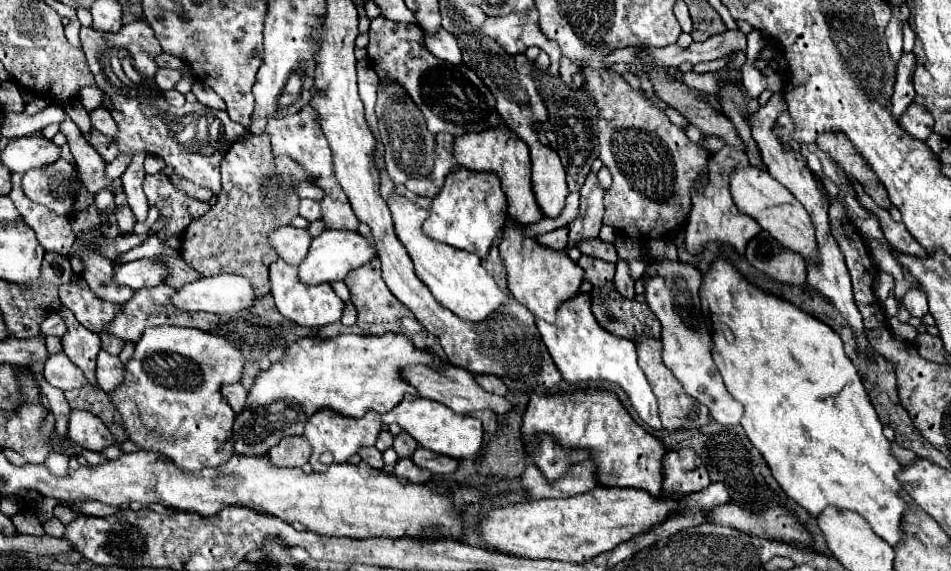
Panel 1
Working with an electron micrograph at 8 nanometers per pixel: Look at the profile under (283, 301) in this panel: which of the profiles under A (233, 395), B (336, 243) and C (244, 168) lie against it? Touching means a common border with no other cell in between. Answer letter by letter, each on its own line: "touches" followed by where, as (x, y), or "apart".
A: apart
B: touches (309, 284)
C: touches (269, 273)

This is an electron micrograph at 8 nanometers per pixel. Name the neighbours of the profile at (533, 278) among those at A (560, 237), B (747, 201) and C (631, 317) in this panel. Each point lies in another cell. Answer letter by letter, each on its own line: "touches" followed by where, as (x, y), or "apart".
A: touches (548, 246)
B: apart
C: touches (581, 268)

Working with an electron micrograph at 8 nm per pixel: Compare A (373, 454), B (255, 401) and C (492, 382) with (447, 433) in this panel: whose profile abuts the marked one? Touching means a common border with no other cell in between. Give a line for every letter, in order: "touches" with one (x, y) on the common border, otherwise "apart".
A: apart
B: touches (400, 401)
C: apart

